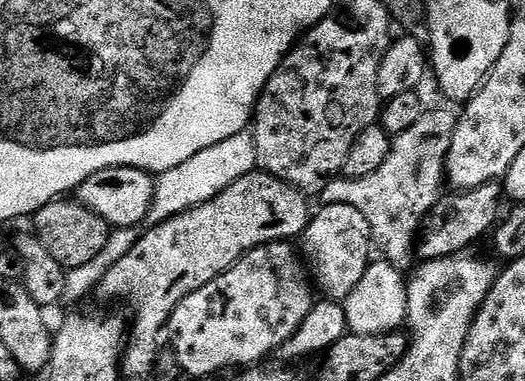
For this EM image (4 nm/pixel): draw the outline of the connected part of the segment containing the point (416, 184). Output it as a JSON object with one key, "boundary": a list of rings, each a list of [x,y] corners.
{"boundary":[[[442,108],[425,109],[411,129],[391,141],[388,159],[375,173],[360,179],[333,177],[318,194],[323,205],[348,205],[359,210],[371,226],[375,249],[380,249],[383,259],[403,274],[413,269],[416,230],[422,217],[437,204],[442,184],[444,188],[445,164],[456,124],[455,113]]]}

